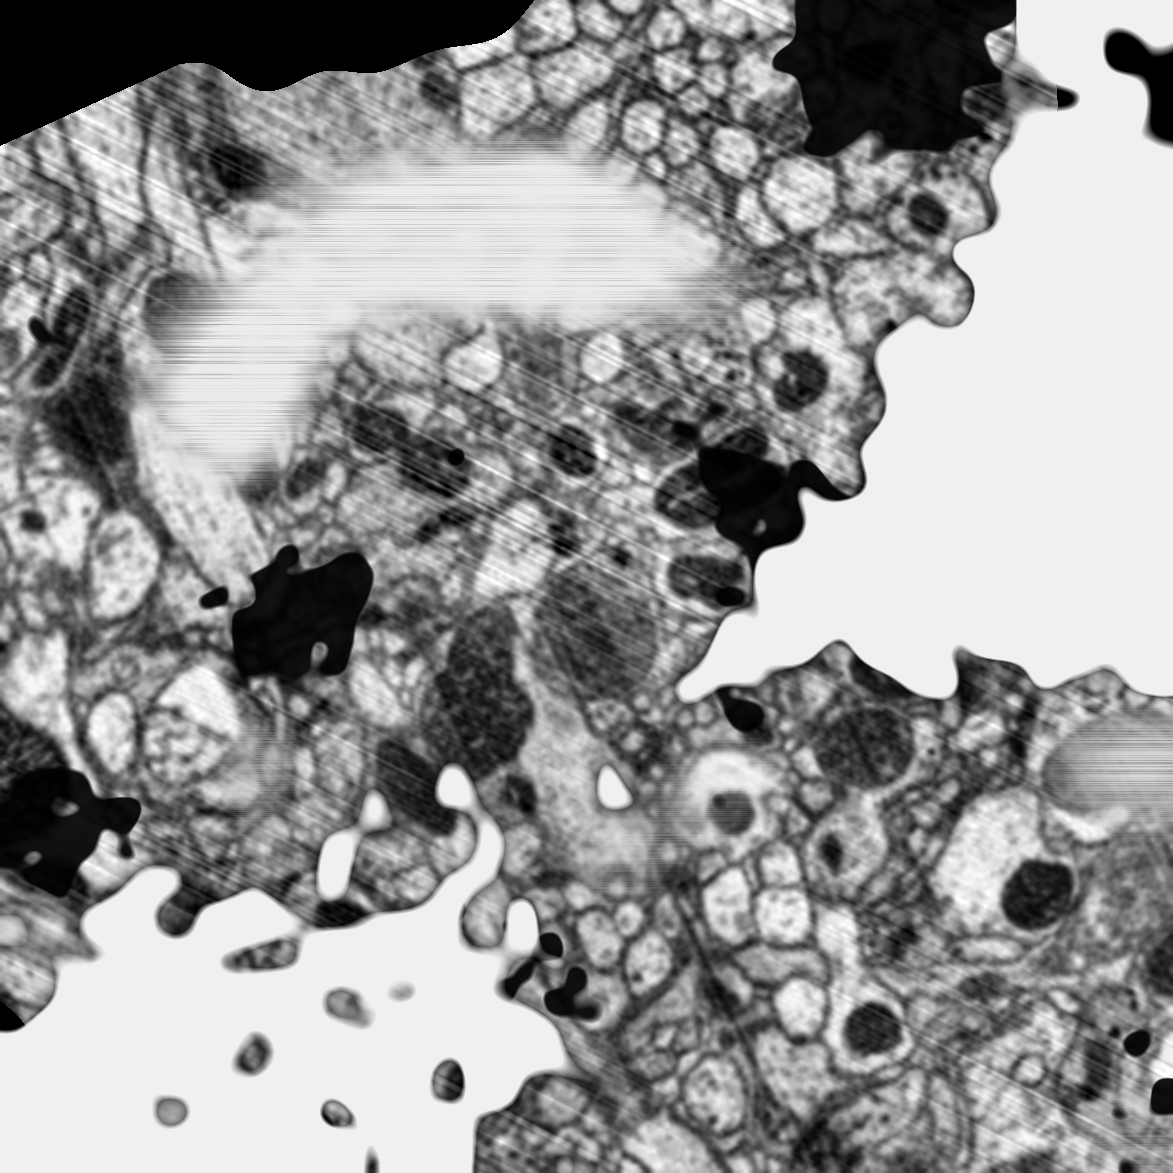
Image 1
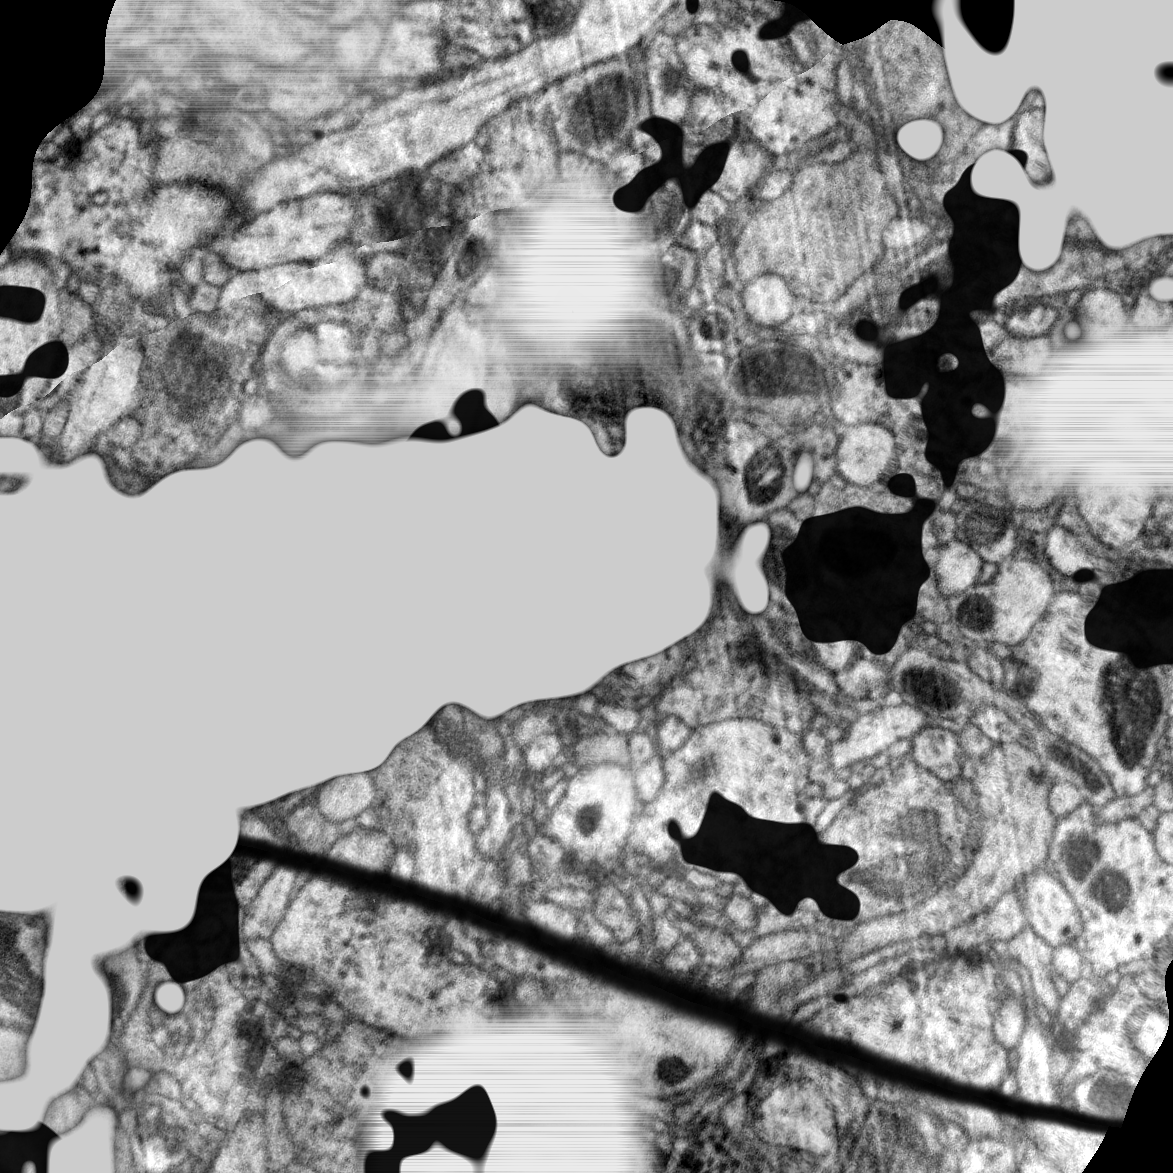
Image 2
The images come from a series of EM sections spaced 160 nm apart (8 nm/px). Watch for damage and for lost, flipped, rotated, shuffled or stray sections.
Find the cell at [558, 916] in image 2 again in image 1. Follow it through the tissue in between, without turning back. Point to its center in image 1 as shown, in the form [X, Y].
[778, 863]

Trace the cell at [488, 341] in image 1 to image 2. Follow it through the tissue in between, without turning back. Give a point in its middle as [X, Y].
[768, 303]

